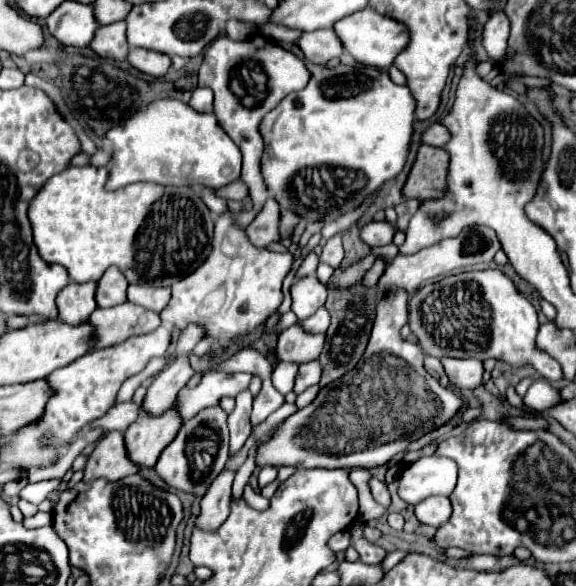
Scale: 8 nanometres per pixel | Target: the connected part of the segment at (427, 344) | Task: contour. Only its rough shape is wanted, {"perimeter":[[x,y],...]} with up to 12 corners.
{"perimeter":[[499,269],[425,283],[409,329],[425,355],[531,365],[537,311]]}

